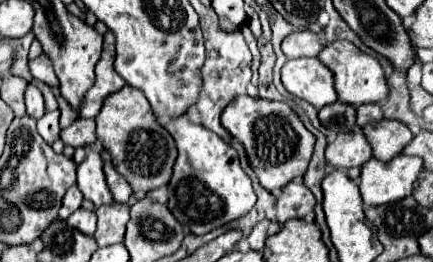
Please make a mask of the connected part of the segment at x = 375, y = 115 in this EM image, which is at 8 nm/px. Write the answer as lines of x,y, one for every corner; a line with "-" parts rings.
368,103
368,105
360,105
356,107
358,113
358,127
364,127
366,123
374,123
378,119
382,119
382,111
380,111
380,103

